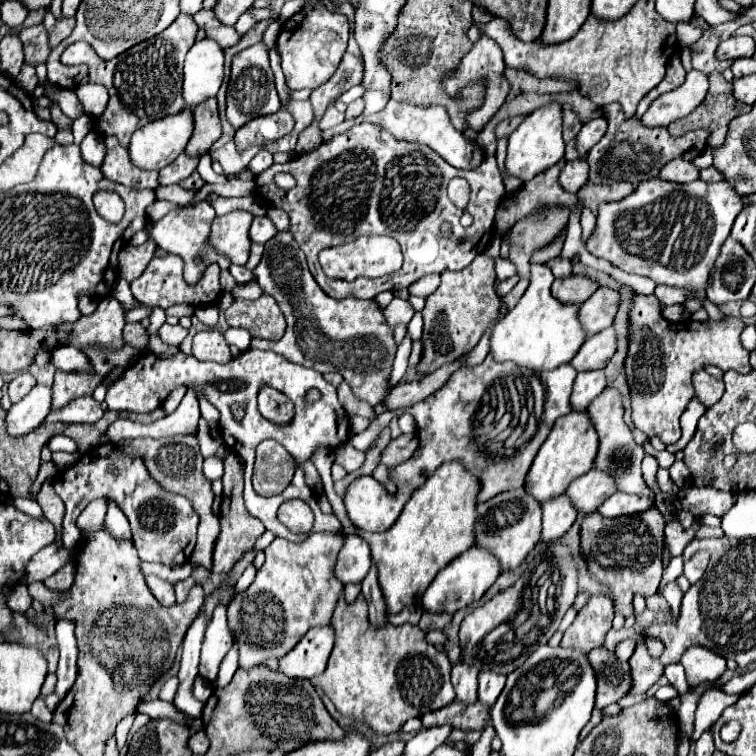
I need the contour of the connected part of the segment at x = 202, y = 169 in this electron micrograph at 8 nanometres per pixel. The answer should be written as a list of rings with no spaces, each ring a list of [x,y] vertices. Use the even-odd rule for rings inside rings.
[[[206,153],[206,155],[202,155],[202,157],[200,157],[198,173],[200,173],[200,177],[202,177],[206,183],[226,183],[226,181],[228,181],[224,175],[218,175],[218,173],[212,169],[210,153]]]

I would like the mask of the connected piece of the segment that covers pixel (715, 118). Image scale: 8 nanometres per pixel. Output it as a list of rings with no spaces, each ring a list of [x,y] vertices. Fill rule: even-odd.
[[[712,73],[710,75],[710,89],[708,89],[706,99],[688,117],[670,123],[668,131],[674,137],[680,137],[688,131],[708,129],[710,131],[708,145],[718,145],[726,137],[728,123],[736,115],[748,113],[748,111],[750,111],[750,105],[734,99],[730,83],[724,81],[724,77],[720,73]]]

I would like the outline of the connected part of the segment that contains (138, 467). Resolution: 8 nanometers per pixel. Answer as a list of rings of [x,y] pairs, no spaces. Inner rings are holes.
[[[98,445],[92,451],[84,453],[76,465],[70,469],[60,471],[52,487],[56,495],[64,501],[64,533],[62,541],[66,549],[76,547],[82,541],[82,529],[76,525],[78,515],[82,509],[94,499],[114,501],[130,521],[134,533],[134,547],[140,549],[142,561],[156,561],[164,565],[182,565],[190,559],[194,545],[196,545],[196,529],[198,529],[198,515],[194,513],[188,499],[182,495],[168,493],[154,483],[142,463],[140,457],[120,455],[114,445]]]

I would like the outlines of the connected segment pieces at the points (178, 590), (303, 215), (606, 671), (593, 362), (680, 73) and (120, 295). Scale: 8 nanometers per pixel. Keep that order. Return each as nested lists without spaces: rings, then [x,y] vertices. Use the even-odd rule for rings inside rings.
[[[192,576],[174,585],[177,603],[183,603],[186,600],[190,590],[192,587],[194,587],[194,585],[196,585],[196,581]]]
[[[370,123],[354,125],[350,131],[322,141],[316,149],[302,153],[284,165],[268,167],[254,179],[254,183],[268,205],[288,213],[290,233],[306,253],[310,273],[322,291],[336,299],[374,299],[380,291],[406,289],[426,275],[442,273],[446,269],[464,269],[480,251],[486,251],[492,237],[496,203],[500,203],[506,193],[495,156],[488,156],[476,169],[456,169],[440,159],[436,151],[420,147],[420,143],[392,139],[392,135]],[[278,171],[292,173],[296,187],[290,191],[274,187],[272,175]],[[452,177],[468,179],[470,187],[478,181],[478,195],[470,195],[468,203],[468,213],[474,215],[470,227],[460,225],[462,209],[458,209],[446,195],[446,185]],[[442,221],[454,225],[452,239],[438,237]],[[360,235],[390,235],[398,239],[404,255],[402,269],[384,277],[358,277],[354,281],[326,277],[318,263],[318,251],[344,245]]]
[[[596,647],[588,653],[588,661],[596,673],[596,707],[604,709],[610,703],[620,701],[630,687],[630,667],[620,661],[606,647]]]
[[[612,327],[588,337],[584,345],[578,349],[570,365],[576,371],[594,371],[594,369],[604,369],[610,357],[616,351],[616,337]]]
[[[674,59],[672,63],[670,63],[670,67],[668,67],[668,73],[666,73],[666,79],[658,85],[658,87],[654,87],[642,101],[640,101],[640,105],[638,105],[638,111],[636,111],[635,115],[640,119],[644,113],[646,113],[646,109],[648,109],[648,105],[658,97],[658,95],[662,95],[662,93],[666,93],[666,91],[670,91],[670,89],[676,89],[680,83],[684,83],[684,77],[686,77],[686,71],[682,69],[682,63],[680,63],[680,59]]]
[[[116,279],[114,283],[114,297],[124,305],[124,309],[134,309],[136,303],[134,303],[134,297],[130,293],[130,283],[126,279]]]

